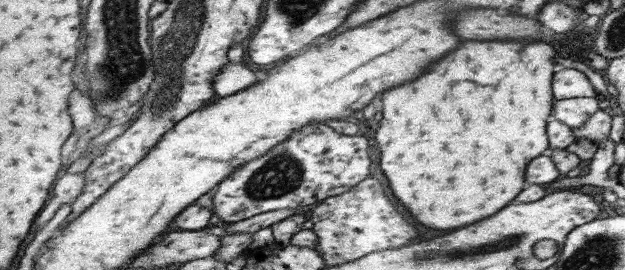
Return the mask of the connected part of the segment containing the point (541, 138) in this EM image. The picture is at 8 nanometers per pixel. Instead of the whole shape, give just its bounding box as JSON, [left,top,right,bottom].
[375,40,554,230]

